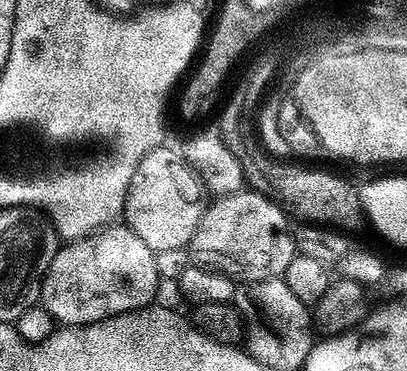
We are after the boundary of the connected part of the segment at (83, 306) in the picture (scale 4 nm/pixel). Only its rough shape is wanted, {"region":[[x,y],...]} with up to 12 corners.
{"region":[[131,229],[61,248],[42,308],[83,327],[149,308],[156,254]]}

